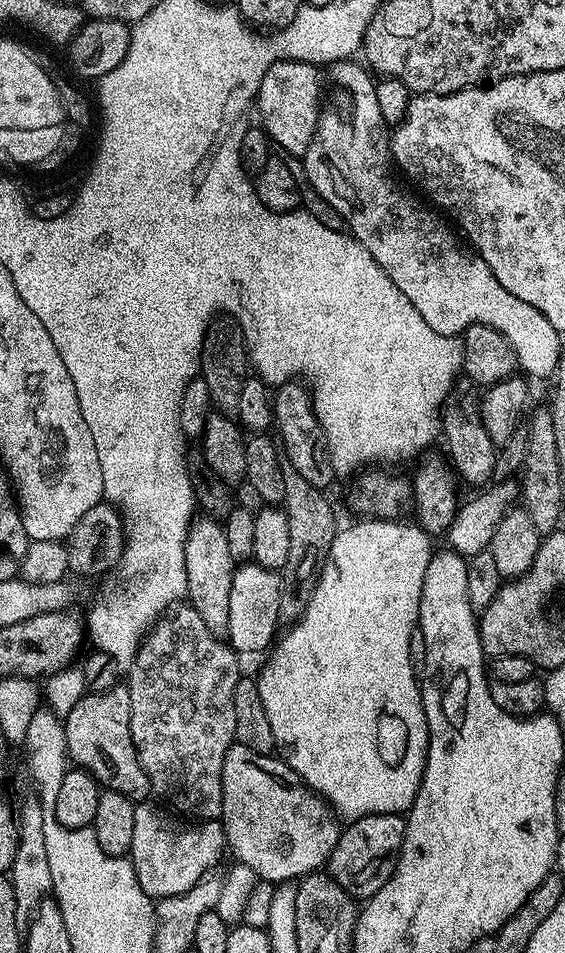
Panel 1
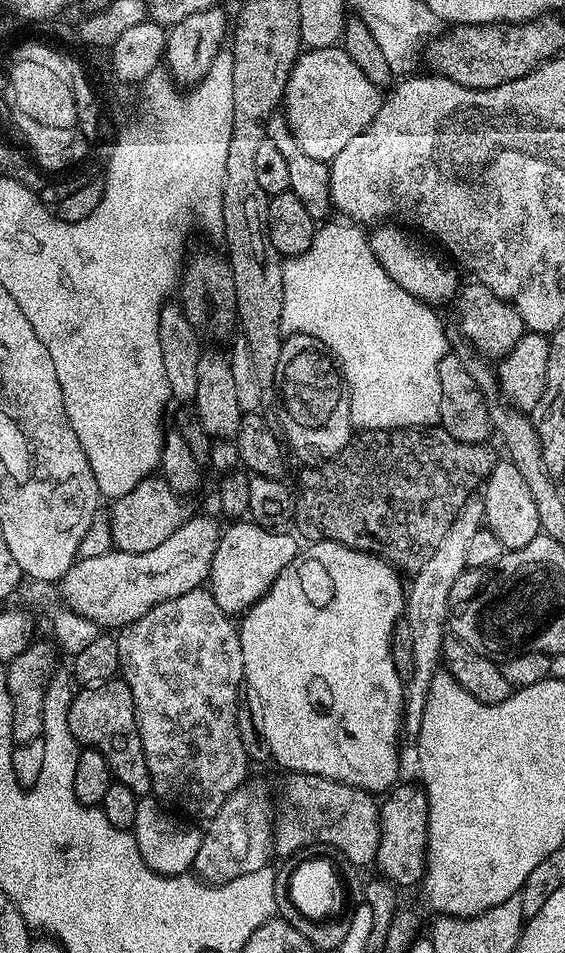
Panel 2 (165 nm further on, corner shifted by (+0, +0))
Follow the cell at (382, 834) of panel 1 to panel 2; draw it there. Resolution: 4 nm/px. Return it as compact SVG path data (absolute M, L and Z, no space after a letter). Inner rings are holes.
M397 783L380 804L380 837L374 861L375 867L380 867L379 875L400 890L410 887L411 884L419 885L424 878L424 867L428 864L428 799L419 783L404 783Z

